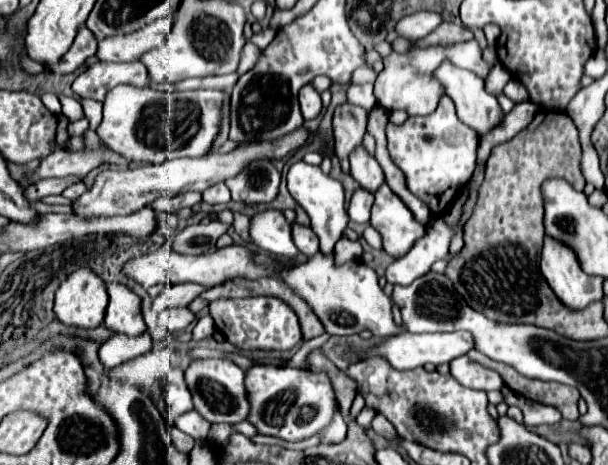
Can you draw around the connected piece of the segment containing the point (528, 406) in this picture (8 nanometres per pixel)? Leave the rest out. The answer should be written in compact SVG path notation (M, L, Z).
M502 387L500 393L502 393L506 405L516 405L522 411L524 425L526 427L534 427L534 425L554 425L554 423L558 423L562 419L560 413L554 407L548 407L548 405L542 405L542 403L534 403L534 401L522 397L522 395L516 395L508 387Z

